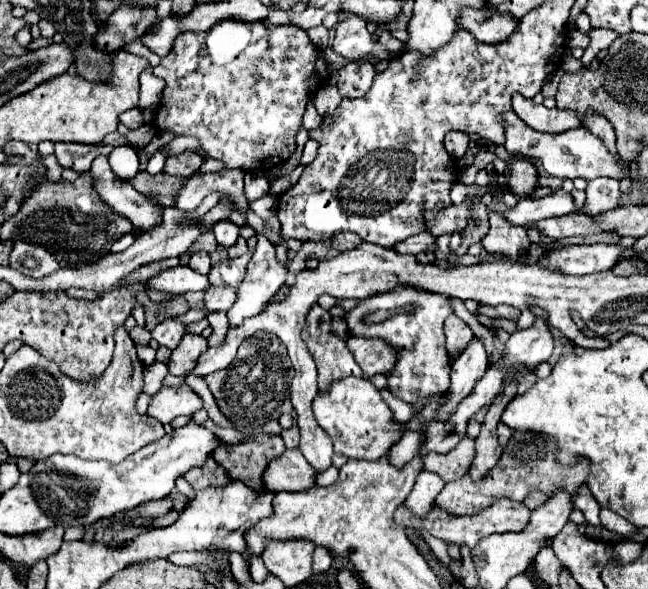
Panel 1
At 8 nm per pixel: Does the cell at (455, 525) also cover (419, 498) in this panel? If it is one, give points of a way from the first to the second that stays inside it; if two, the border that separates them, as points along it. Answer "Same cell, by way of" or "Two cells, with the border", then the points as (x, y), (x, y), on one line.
Two cells, with the border (403, 505), (407, 508), (407, 511), (410, 511), (417, 517), (425, 516), (433, 507)

